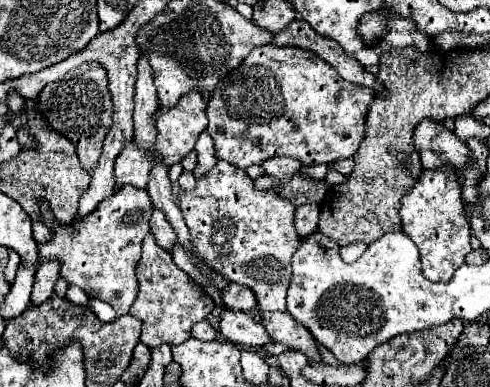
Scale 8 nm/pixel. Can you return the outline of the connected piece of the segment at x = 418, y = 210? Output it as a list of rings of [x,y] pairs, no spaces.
[[[449,163],[437,169],[423,169],[415,185],[403,195],[399,213],[403,219],[403,231],[419,247],[423,275],[429,281],[447,283],[453,277],[455,269],[465,261],[465,255],[471,251],[471,229],[463,207],[459,173],[451,169]]]

